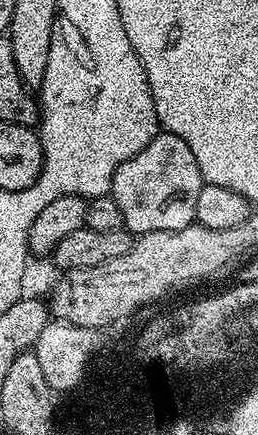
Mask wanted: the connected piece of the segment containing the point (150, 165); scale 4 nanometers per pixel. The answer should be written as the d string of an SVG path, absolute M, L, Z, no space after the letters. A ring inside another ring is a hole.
M161 131L133 159L117 167L109 196L121 211L123 228L132 234L181 231L181 227L196 224L197 195L201 195L204 184L201 167L197 167L185 139Z

